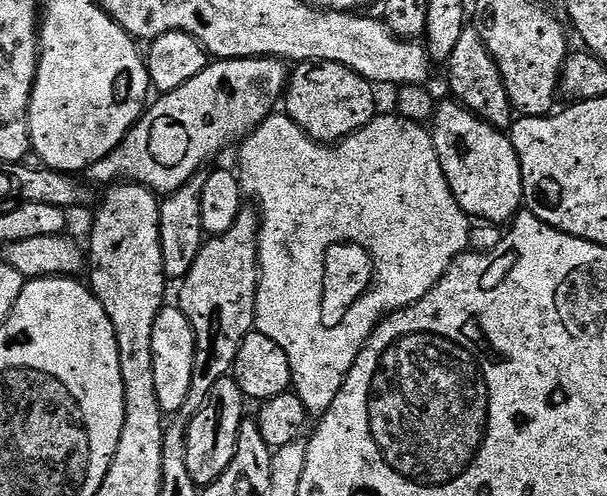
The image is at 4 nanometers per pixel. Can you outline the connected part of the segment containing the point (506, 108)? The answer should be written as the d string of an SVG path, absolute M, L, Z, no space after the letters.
M469 24L461 32L453 56L445 63L447 82L451 85L450 97L469 108L481 120L485 120L494 130L510 131L513 121L511 97L505 88L505 80L501 80L501 68L497 68L497 60L485 48L485 40L481 40L479 29Z

